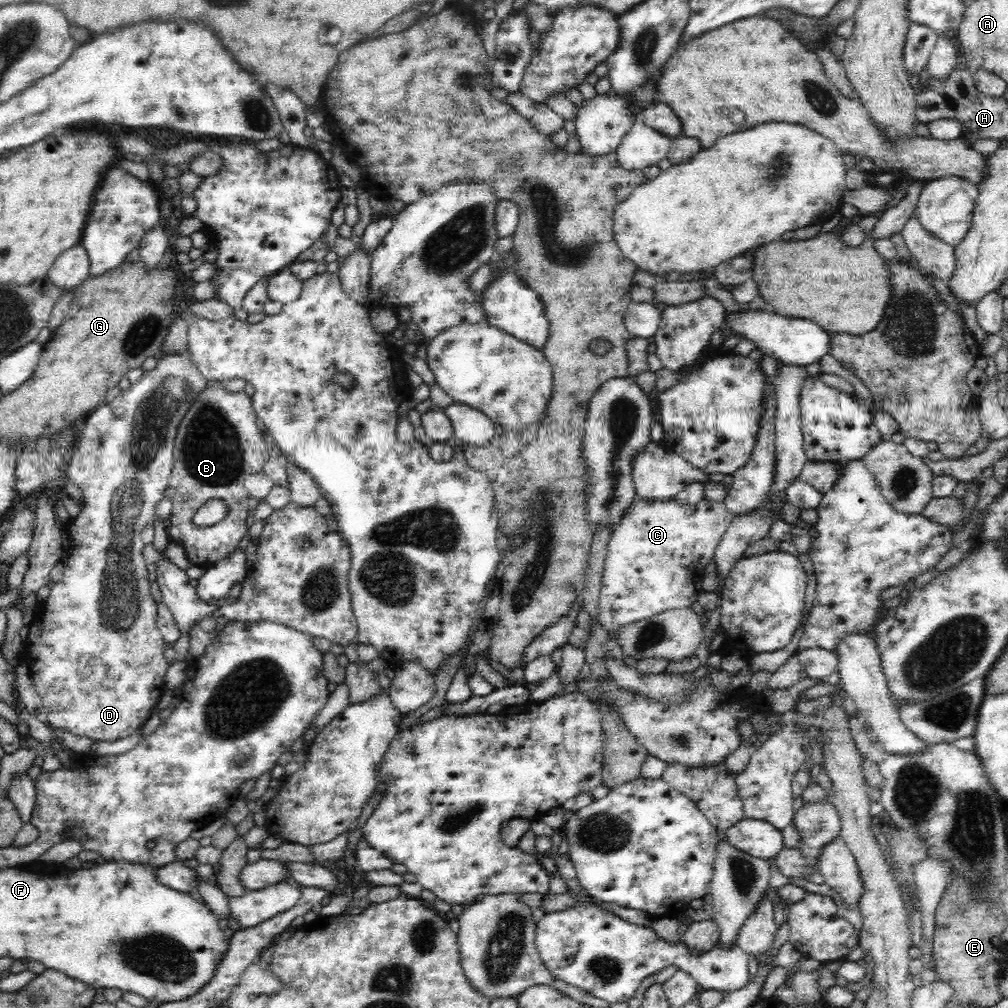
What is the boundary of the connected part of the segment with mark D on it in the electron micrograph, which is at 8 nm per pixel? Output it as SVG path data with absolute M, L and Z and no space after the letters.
M178 350L178 352L165 352L157 356L156 367L148 372L143 372L138 382L133 384L128 390L120 391L109 405L100 404L93 409L90 414L81 422L81 428L78 433L78 442L76 450L72 452L70 464L67 471L67 477L72 487L82 488L82 498L84 499L84 508L70 522L70 528L65 528L65 534L70 534L70 546L72 547L72 558L64 570L62 579L51 584L50 591L45 594L48 599L46 604L39 604L38 618L34 616L33 621L28 625L24 633L26 643L26 664L30 670L30 676L34 681L34 687L45 709L47 710L48 723L53 730L62 728L62 730L76 736L86 737L91 741L114 742L132 736L140 731L143 724L156 713L156 707L161 702L165 687L165 674L168 669L168 662L164 658L164 647L166 641L156 626L156 604L157 601L150 593L150 584L148 581L148 569L146 569L146 560L142 555L145 546L141 539L141 532L146 524L154 521L154 506L160 502L164 490L169 487L173 466L173 450L175 447L175 438L177 428L181 420L186 416L188 409L192 406L196 397L204 392L208 386L208 380L197 370L197 366L189 358L189 350Z

